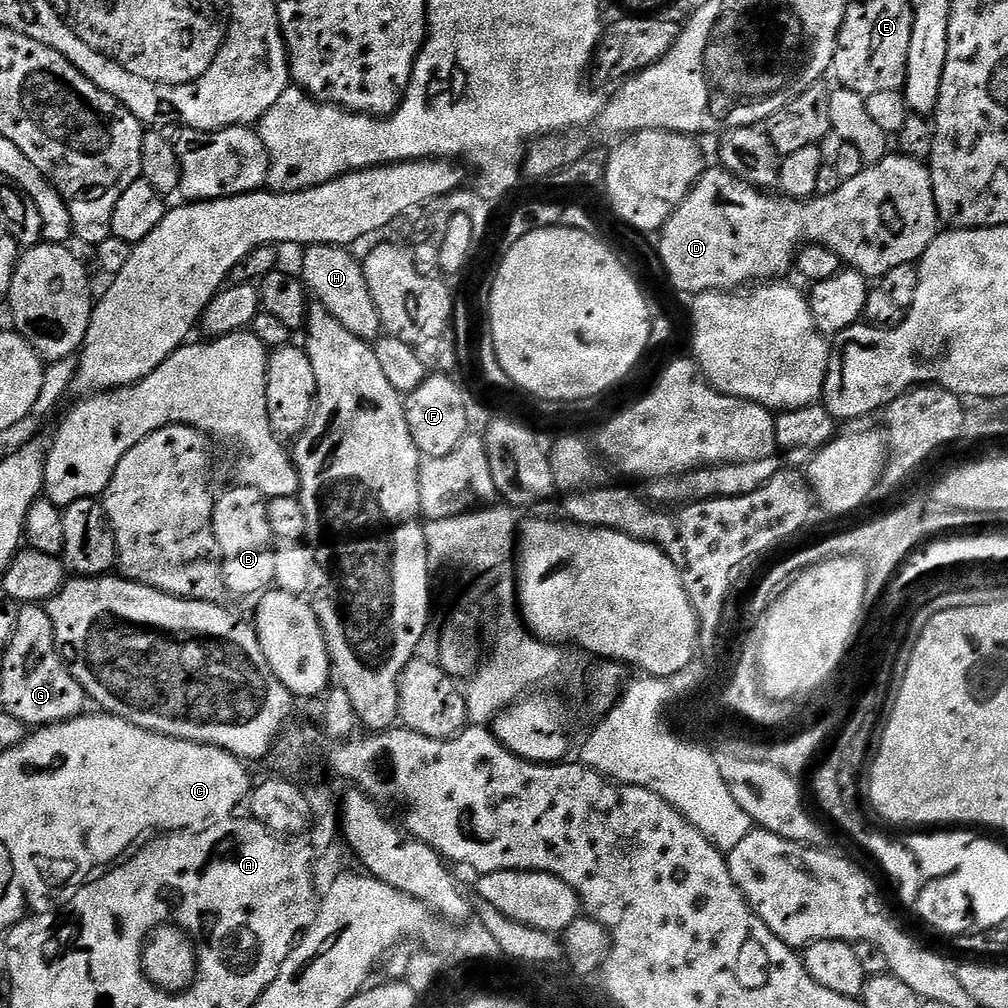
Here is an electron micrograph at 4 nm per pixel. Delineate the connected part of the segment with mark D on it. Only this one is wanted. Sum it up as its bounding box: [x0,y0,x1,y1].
[658,154,941,289]

